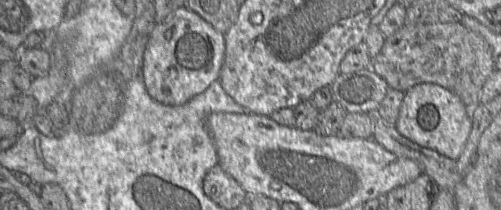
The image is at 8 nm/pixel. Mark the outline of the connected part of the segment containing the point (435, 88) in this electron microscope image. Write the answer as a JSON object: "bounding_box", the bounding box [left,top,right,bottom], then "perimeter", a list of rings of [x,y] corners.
{"bounding_box":[395,83,472,161],"perimeter":[[[422,83],[405,92],[395,127],[412,142],[457,161],[472,130],[472,113],[455,93],[437,84]]]}

